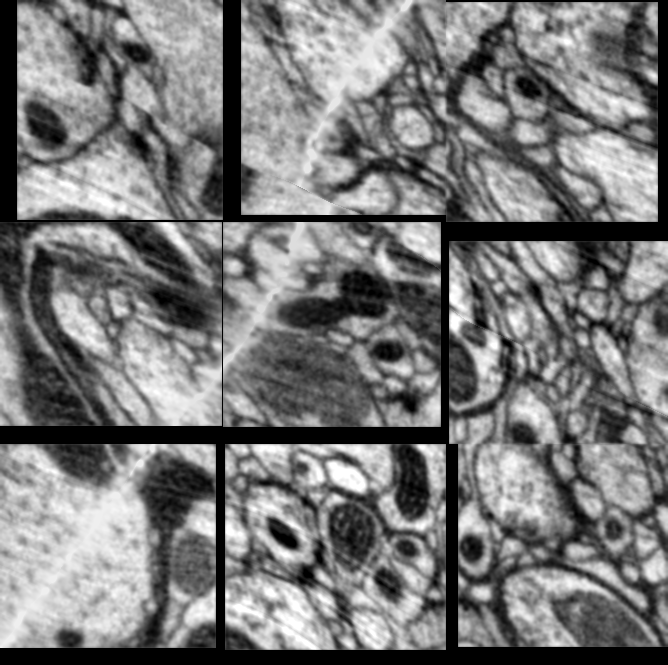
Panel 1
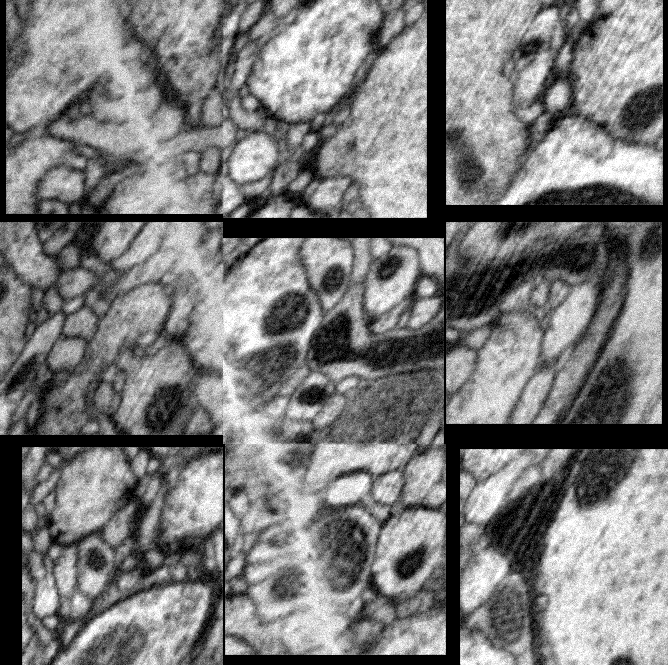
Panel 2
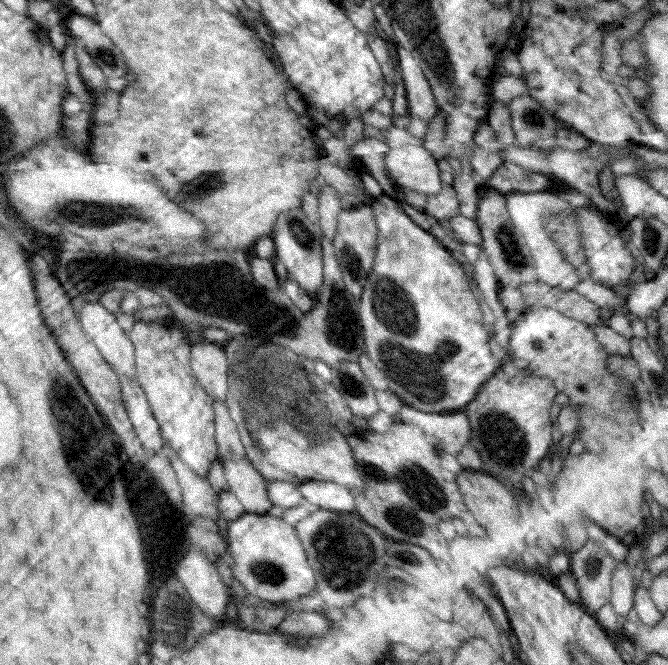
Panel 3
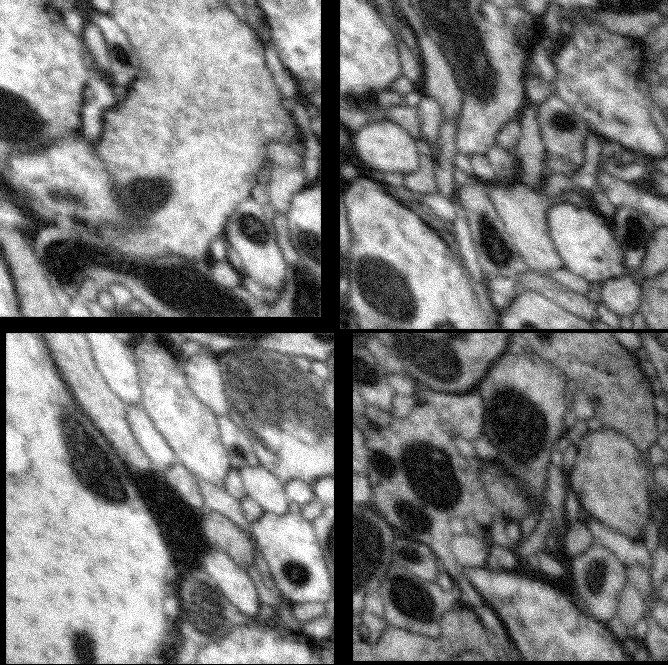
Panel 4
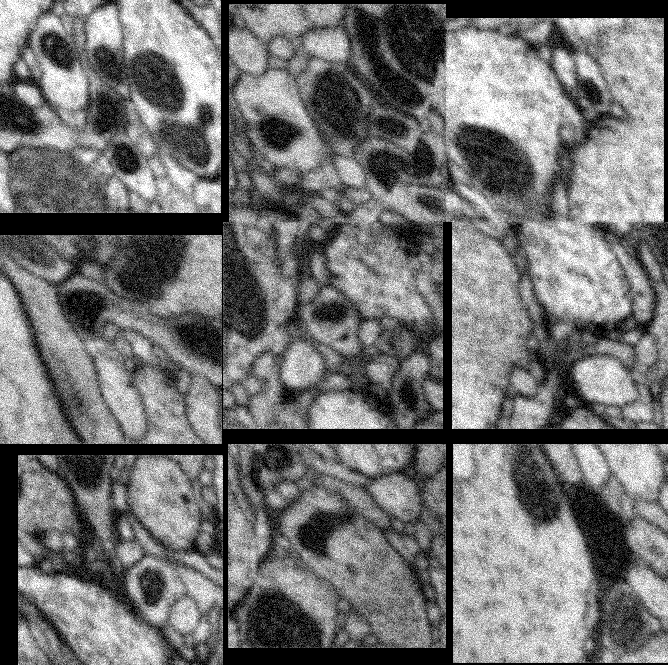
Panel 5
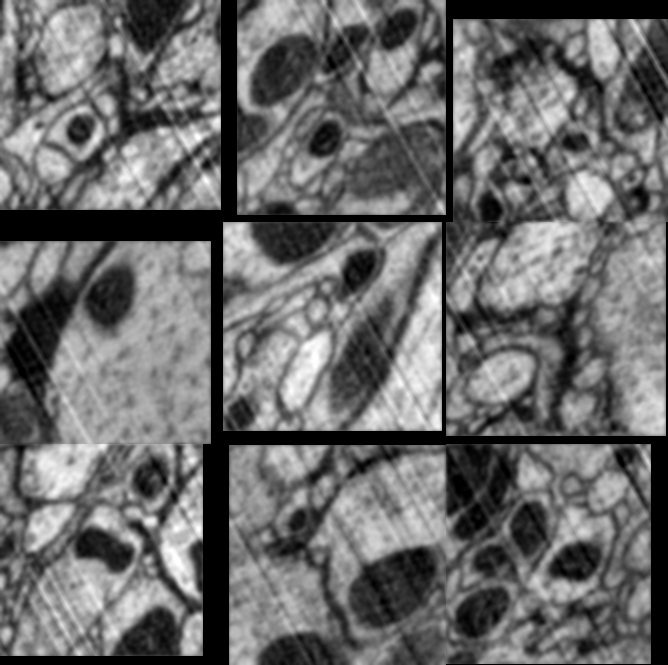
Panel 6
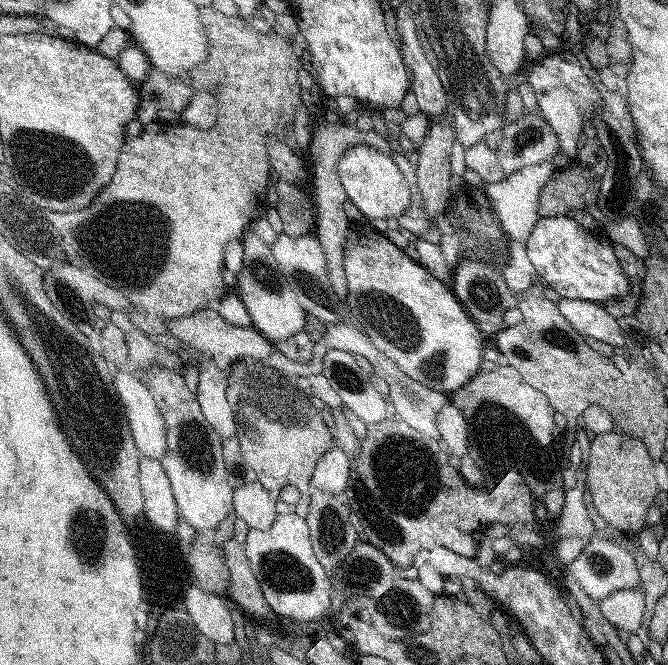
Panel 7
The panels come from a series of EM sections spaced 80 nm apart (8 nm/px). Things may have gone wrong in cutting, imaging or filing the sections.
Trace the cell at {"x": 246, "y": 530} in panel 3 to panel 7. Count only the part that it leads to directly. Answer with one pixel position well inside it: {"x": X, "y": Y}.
{"x": 295, "y": 583}

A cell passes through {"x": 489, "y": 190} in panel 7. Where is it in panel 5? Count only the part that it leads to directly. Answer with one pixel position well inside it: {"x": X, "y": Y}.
{"x": 302, "y": 370}

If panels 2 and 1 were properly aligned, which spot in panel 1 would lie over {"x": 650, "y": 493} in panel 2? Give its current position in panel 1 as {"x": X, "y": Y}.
{"x": 36, "y": 483}

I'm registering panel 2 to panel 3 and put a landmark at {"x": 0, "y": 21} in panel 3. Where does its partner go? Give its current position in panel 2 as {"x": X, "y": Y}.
{"x": 623, "y": 17}

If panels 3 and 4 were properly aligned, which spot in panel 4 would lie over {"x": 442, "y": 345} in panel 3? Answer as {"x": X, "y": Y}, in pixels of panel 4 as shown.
{"x": 436, "y": 322}

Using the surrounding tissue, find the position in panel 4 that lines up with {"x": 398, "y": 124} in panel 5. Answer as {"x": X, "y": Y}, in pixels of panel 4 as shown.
{"x": 414, "y": 552}

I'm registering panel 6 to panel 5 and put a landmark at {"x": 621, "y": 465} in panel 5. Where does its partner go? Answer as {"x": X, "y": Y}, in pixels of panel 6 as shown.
{"x": 21, "y": 256}

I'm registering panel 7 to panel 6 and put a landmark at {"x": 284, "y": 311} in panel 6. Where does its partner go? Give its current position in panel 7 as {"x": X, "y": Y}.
{"x": 146, "y": 338}

